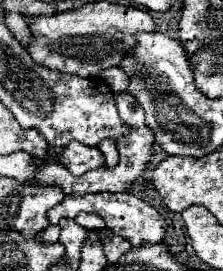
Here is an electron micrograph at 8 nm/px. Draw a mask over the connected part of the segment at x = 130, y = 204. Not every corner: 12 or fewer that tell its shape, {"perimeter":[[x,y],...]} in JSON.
{"perimeter":[[131,193],[65,197],[49,209],[51,225],[81,211],[133,247],[159,244],[162,215]]}

